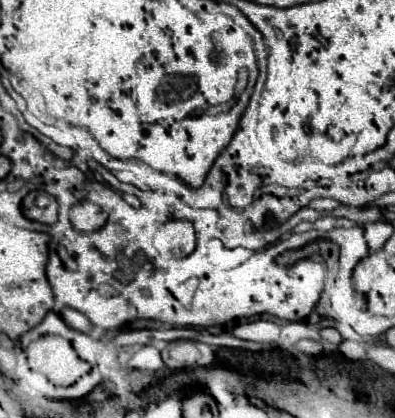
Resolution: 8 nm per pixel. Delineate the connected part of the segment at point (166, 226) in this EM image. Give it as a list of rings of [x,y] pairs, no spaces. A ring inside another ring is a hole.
[[[173,219],[163,223],[155,233],[155,247],[163,257],[185,257],[195,249],[195,227],[191,221]]]

